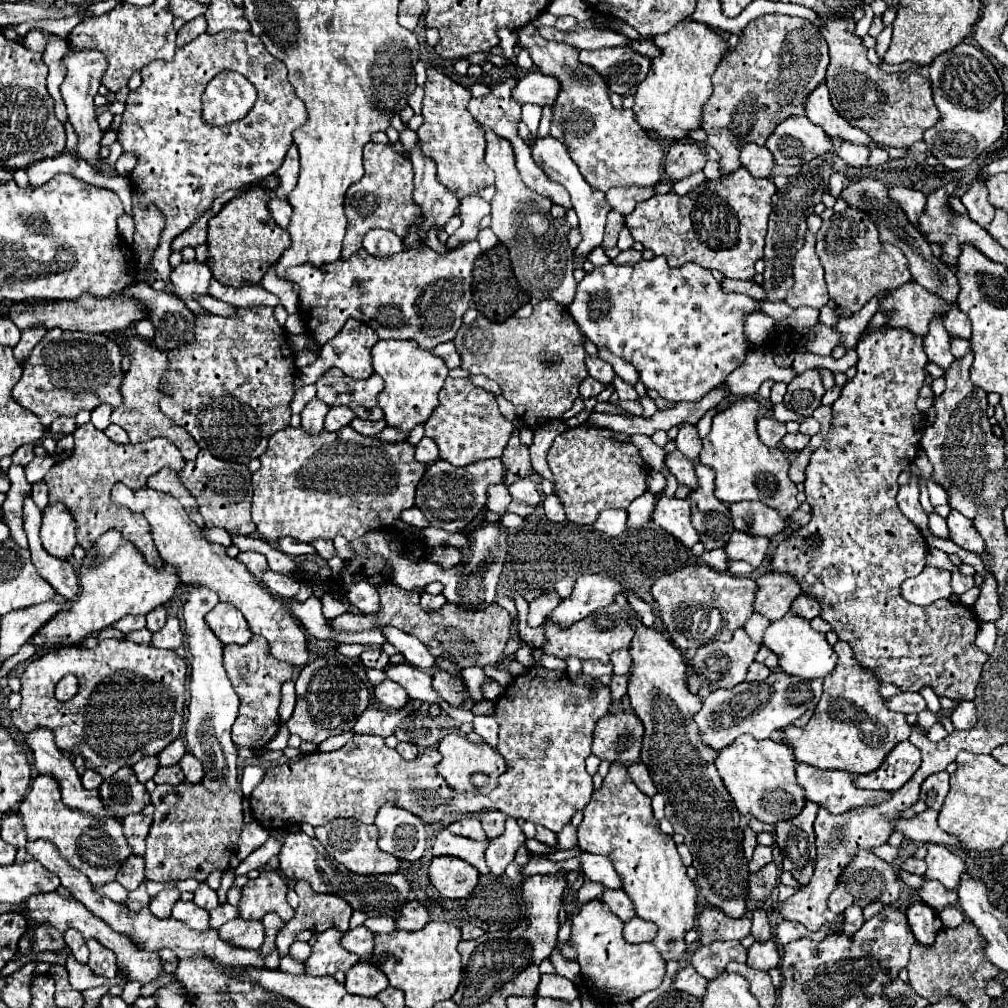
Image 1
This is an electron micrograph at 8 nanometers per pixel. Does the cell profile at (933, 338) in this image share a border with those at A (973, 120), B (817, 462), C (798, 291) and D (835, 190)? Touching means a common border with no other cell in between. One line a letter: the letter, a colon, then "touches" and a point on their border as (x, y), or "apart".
A: apart
B: touches (924, 350)
C: apart
D: apart

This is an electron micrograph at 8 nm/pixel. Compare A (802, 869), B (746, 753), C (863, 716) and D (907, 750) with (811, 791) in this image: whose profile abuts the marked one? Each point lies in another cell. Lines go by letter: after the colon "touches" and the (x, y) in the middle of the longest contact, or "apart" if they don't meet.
A: touches (814, 802)
B: touches (798, 782)
C: touches (825, 769)
D: touches (866, 788)

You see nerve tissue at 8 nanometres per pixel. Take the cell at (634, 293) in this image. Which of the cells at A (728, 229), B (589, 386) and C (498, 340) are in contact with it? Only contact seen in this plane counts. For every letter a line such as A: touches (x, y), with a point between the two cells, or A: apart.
A: touches (682, 264)
B: apart
C: touches (572, 318)

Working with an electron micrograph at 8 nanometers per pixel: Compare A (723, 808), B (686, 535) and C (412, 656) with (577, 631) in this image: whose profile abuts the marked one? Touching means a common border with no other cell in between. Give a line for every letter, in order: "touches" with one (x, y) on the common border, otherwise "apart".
A: touches (632, 629)
B: apart
C: apart

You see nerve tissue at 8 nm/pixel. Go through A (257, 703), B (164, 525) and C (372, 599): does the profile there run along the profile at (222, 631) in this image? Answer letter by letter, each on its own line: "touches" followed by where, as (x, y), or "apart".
A: touches (239, 643)
B: touches (242, 614)
C: apart

